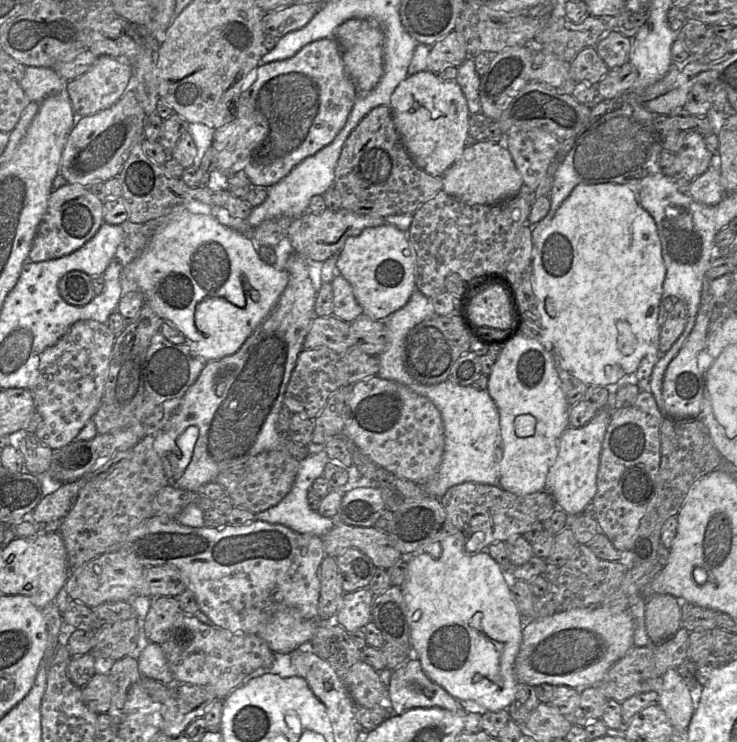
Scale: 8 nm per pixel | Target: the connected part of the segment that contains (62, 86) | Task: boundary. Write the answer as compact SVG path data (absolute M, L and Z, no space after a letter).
M26 66L19 85L30 101L41 102L54 94L65 94L67 81L52 68Z

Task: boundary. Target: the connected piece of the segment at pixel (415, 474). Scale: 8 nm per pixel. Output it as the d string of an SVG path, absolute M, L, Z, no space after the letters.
M378 376L351 386L342 434L376 465L420 486L436 474L441 463L444 430L438 409L408 387Z

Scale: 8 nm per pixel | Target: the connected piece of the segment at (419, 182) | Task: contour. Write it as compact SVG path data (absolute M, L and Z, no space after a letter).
M389 105L372 109L350 133L335 167L333 188L340 196L343 210L362 215L387 217L413 214L424 202L442 190L443 182L441 176L428 175L413 162L395 128Z

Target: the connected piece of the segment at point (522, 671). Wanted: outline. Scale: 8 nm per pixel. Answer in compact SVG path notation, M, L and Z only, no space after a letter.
M601 605L529 619L522 633L515 675L519 683L534 687L542 683L578 690L594 686L634 646L634 621L630 612L612 613Z

